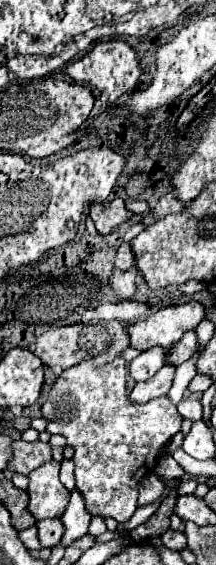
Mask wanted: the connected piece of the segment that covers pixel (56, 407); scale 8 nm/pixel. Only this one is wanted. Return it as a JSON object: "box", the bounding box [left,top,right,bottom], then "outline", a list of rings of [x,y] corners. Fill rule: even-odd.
{"box":[40,357,182,523],"outline":[[[116,357],[100,367],[88,359],[62,371],[52,389],[40,397],[40,411],[42,417],[48,419],[46,431],[66,437],[66,443],[74,449],[76,489],[84,497],[86,511],[90,515],[114,517],[118,523],[124,523],[134,515],[140,479],[148,473],[148,469],[154,469],[166,443],[180,431],[182,423],[182,417],[168,395],[148,403],[130,401],[126,393],[126,363],[122,357]]]}

